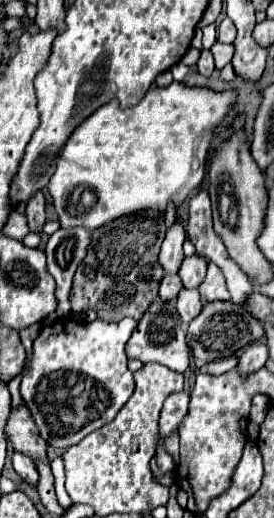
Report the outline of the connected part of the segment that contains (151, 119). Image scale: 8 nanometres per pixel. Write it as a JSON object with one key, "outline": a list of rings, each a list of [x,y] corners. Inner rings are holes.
{"outline":[[[172,82],[166,88],[156,86],[148,90],[148,94],[142,98],[138,106],[132,106],[126,110],[122,110],[118,102],[104,104],[98,112],[94,112],[74,130],[64,150],[60,152],[56,172],[48,182],[48,190],[52,194],[54,208],[62,222],[62,228],[84,226],[86,230],[92,232],[108,222],[114,222],[124,214],[136,214],[144,210],[166,212],[168,200],[180,206],[188,196],[192,196],[202,186],[214,130],[228,116],[236,96],[238,96],[236,90],[216,92],[204,86],[186,86],[182,82]],[[78,186],[90,188],[96,194],[96,204],[80,216],[70,216],[66,212],[66,206],[72,192]]]}

